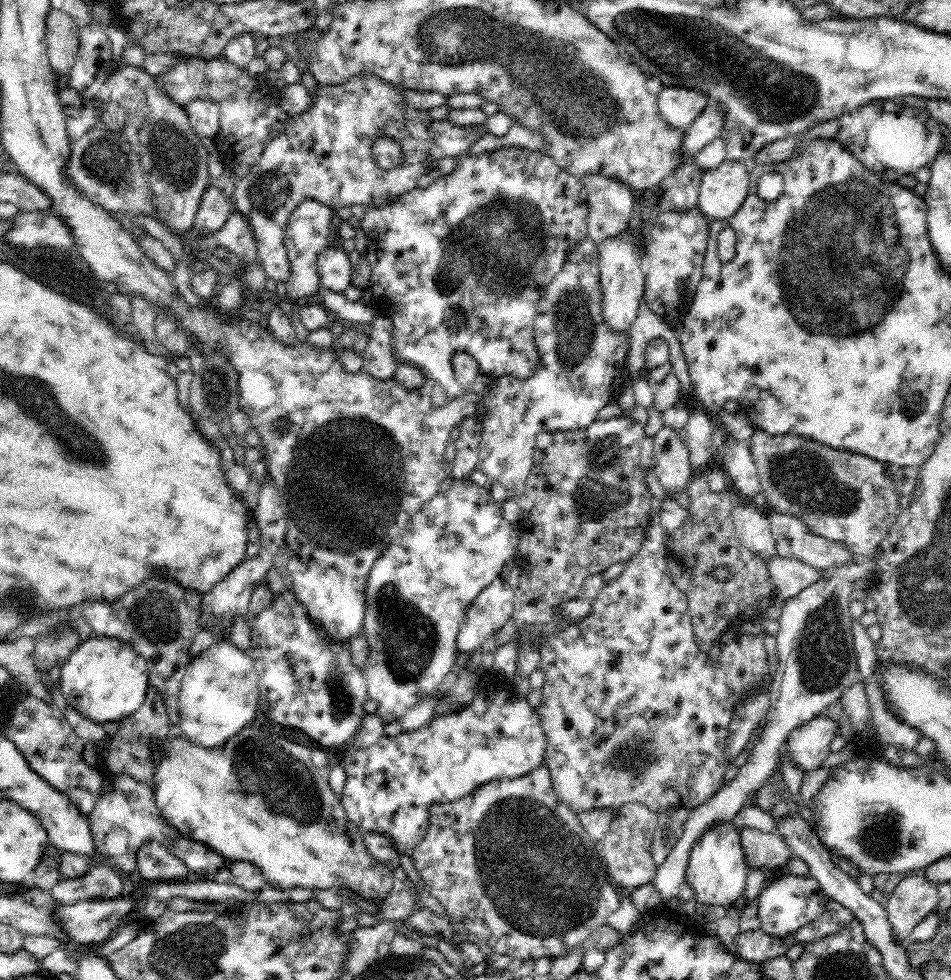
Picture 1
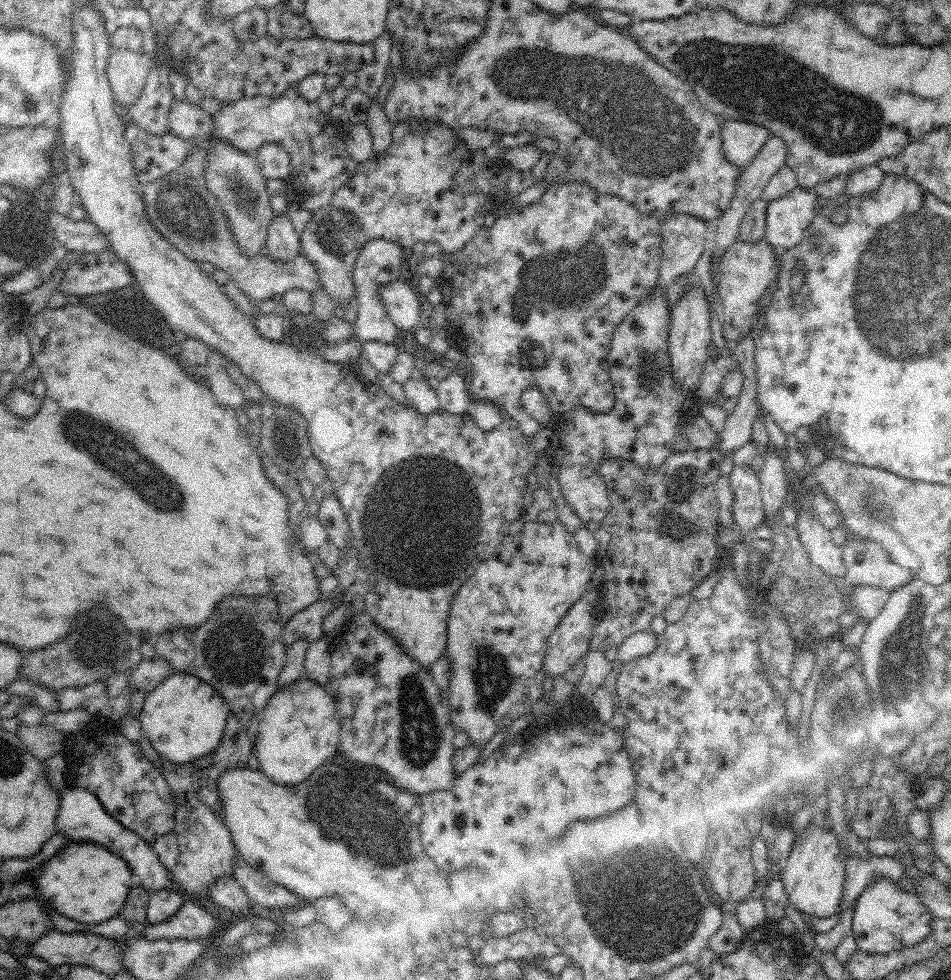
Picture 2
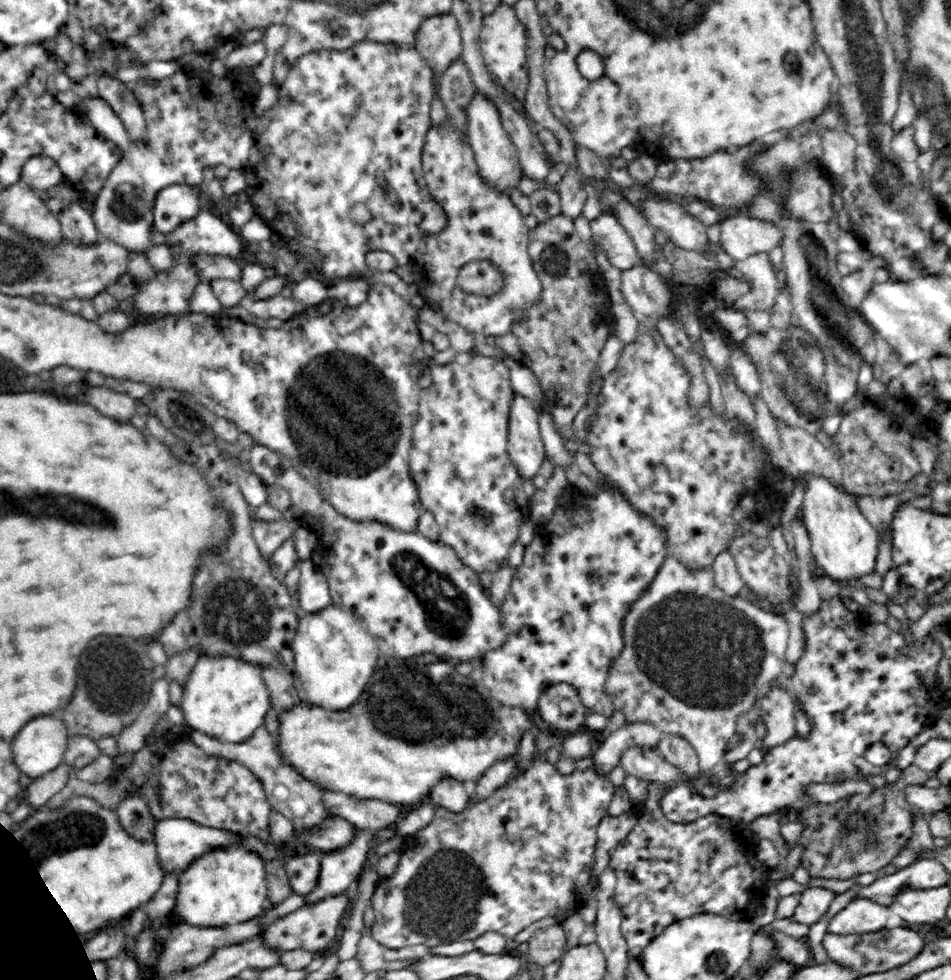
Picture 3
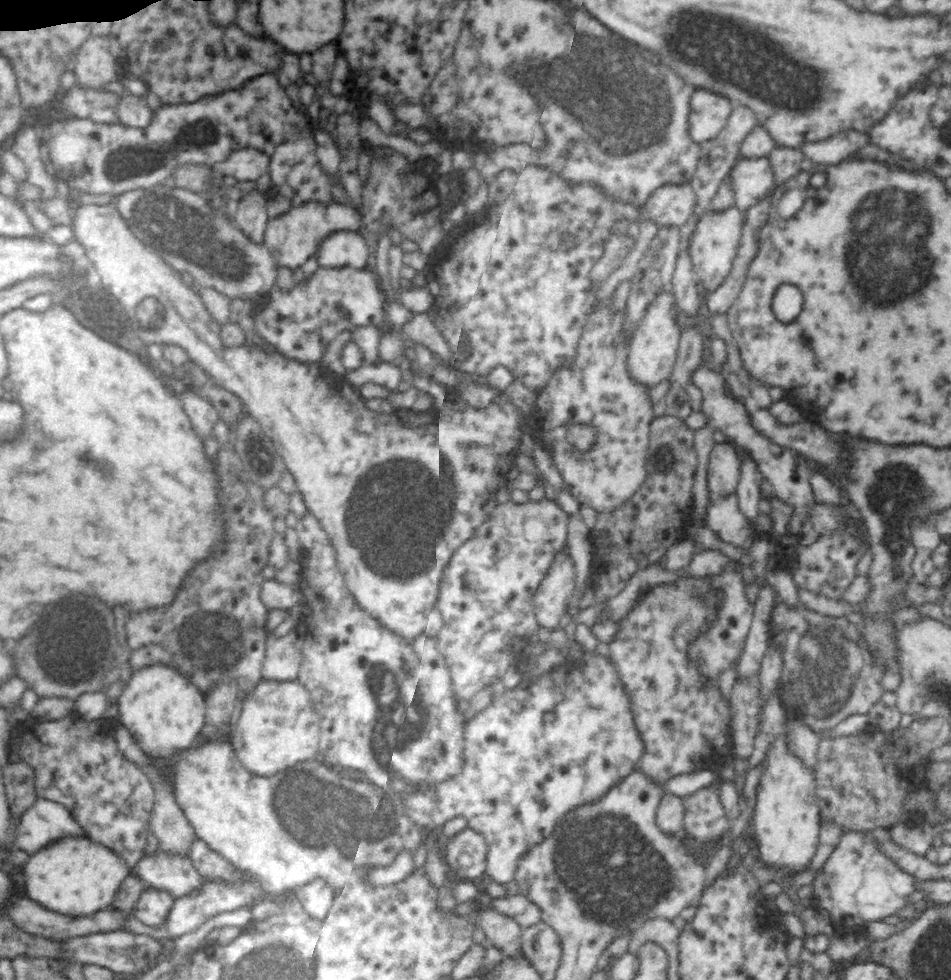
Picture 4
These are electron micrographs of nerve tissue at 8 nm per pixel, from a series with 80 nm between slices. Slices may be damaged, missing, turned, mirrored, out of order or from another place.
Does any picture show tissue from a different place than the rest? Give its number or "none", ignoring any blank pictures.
none

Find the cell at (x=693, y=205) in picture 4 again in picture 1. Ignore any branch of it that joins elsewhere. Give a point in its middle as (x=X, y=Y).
(x=611, y=204)

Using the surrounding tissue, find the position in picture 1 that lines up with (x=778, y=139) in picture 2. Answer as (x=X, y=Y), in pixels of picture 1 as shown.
(x=710, y=109)

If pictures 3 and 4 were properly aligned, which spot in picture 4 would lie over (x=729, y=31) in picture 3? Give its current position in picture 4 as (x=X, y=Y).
(x=924, y=335)

